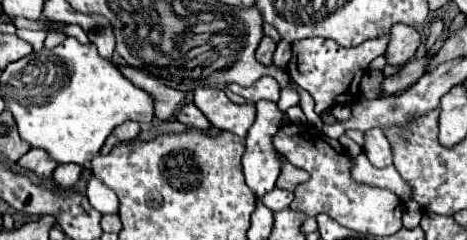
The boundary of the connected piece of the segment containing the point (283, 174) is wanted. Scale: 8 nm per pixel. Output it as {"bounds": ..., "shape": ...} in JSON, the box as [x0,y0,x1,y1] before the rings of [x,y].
{"bounds":[276,155,308,191],"shape":[[[278,155],[278,161],[282,165],[280,175],[278,175],[278,181],[276,181],[276,187],[278,189],[290,189],[290,191],[294,191],[294,187],[298,187],[300,183],[306,183],[306,179],[308,179],[308,173],[306,171],[294,167],[282,155]]]}

